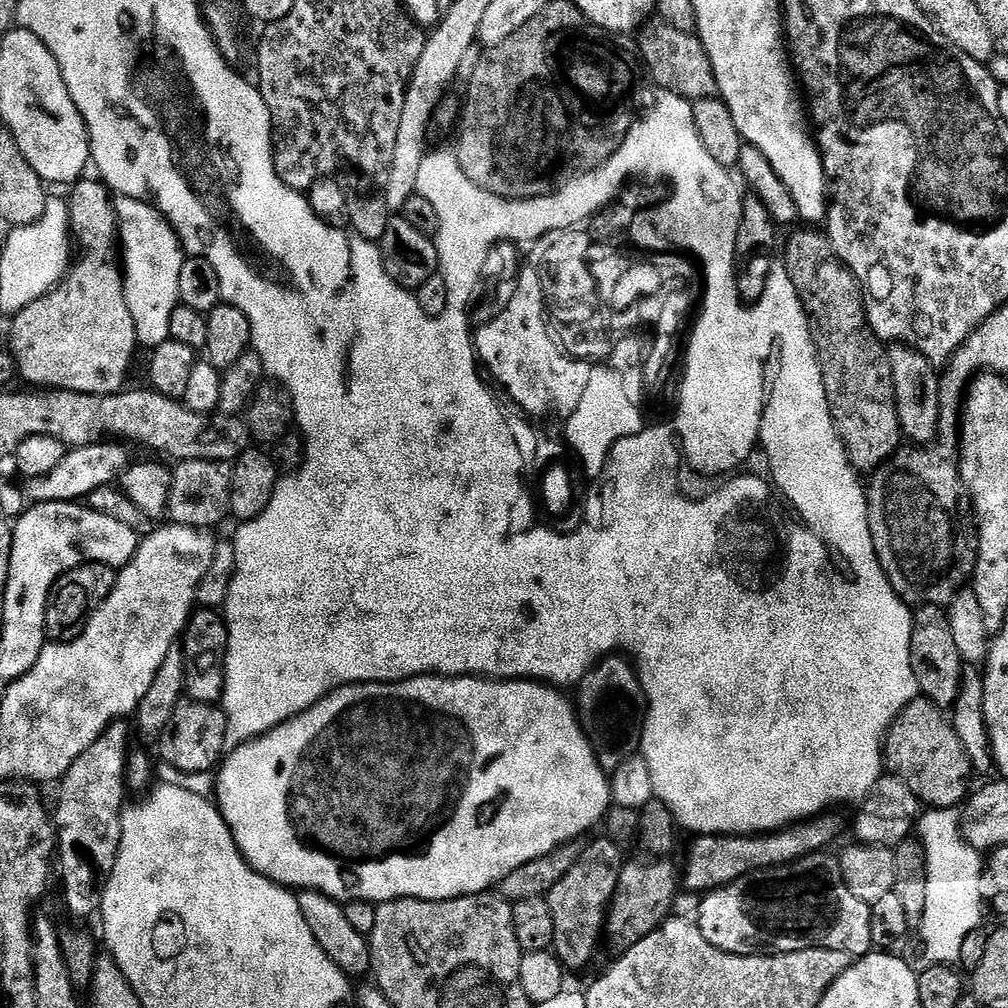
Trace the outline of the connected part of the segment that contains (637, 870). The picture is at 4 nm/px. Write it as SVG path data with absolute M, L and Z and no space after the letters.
M644 858L625 863L618 878L618 886L612 895L612 904L608 908L606 925L606 944L619 954L630 950L646 934L654 934L658 926L673 915L672 903L676 900L676 891L681 891L682 876L668 858Z

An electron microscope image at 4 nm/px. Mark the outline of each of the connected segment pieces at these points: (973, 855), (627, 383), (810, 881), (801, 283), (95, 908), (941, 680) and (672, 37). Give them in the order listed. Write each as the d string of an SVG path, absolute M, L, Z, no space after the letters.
M928 808L918 820L918 839L924 848L928 871L926 910L918 925L924 956L929 965L956 966L962 958L962 945L966 943L970 930L985 923L986 860L980 857L983 856L981 849L968 844L962 831L962 816L956 808Z
M602 364L596 366L582 404L576 404L568 414L527 415L536 426L568 426L570 438L584 456L588 472L596 474L602 468L606 452L635 441L646 429L652 431L646 424L646 413L643 409L646 386L638 382L646 382L644 364Z
M827 851L803 856L792 864L782 864L774 868L763 868L746 874L726 886L707 893L700 904L700 913L694 916L695 923L702 930L702 938L718 950L739 956L759 956L778 952L797 952L811 948L842 950L854 958L867 956L874 945L870 938L870 914L872 905L862 902L846 886L842 878L840 861Z
M812 226L801 229L789 238L782 263L794 282L804 313L808 315L836 433L857 473L871 474L881 468L902 444L888 348L869 326L860 283L836 257L827 235Z
M127 719L115 720L111 726L103 732L102 735L94 742L94 746L90 746L90 750L82 750L82 754L78 754L78 758L74 758L74 766L70 766L70 770L66 770L66 774L59 781L60 801L57 802L56 808L54 804L54 823L58 829L58 872L64 875L64 892L68 902L68 908L76 916L93 916L95 917L100 910L100 903L104 897L104 887L110 878L110 874L114 874L114 862L118 858L118 846L122 842L122 818L126 807L126 799L124 800L124 792L126 793L126 777L128 774L128 758L130 755L130 747L128 748L128 728L130 732L130 724Z
M922 604L915 609L910 638L910 662L914 670L914 678L920 687L919 695L937 704L941 710L951 709L958 696L960 679L966 665L960 659L950 631L947 611L941 605Z
M652 18L639 29L638 36L638 55L646 72L656 79L655 87L670 90L675 96L689 102L710 98L719 93L714 66L699 35L674 30L674 26L666 26L666 22Z

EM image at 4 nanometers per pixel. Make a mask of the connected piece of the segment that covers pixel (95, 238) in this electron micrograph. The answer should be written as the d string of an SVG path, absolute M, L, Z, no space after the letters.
M81 178L71 185L70 192L72 197L67 197L69 226L71 228L71 239L78 242L78 248L84 253L71 265L65 278L57 285L56 288L50 290L44 297L38 298L36 302L31 302L30 306L26 306L24 310L16 316L11 317L12 324L12 345L10 351L16 359L16 367L18 369L19 379L25 380L25 385L41 386L46 390L59 390L61 392L77 392L78 394L90 394L91 396L112 396L115 392L121 391L125 387L124 384L128 380L128 371L132 368L132 359L138 353L138 345L136 343L134 318L131 317L130 307L127 306L126 294L124 293L124 273L122 271L122 252L118 245L120 239L120 224L119 218L116 216L116 201L113 193L110 191L107 184L99 178Z

